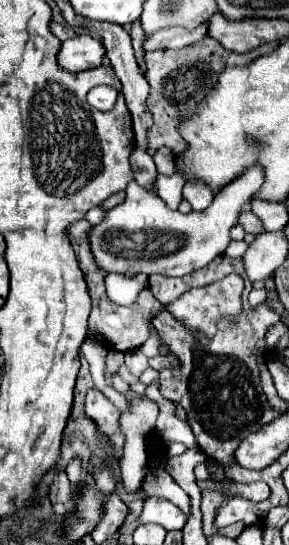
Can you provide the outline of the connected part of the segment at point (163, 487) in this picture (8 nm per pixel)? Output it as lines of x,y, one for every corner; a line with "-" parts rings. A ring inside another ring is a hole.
164,469
148,471
142,481
142,487
148,495
166,497
176,507
180,507
186,517
190,517
190,495
172,479
172,475
168,471
164,471

